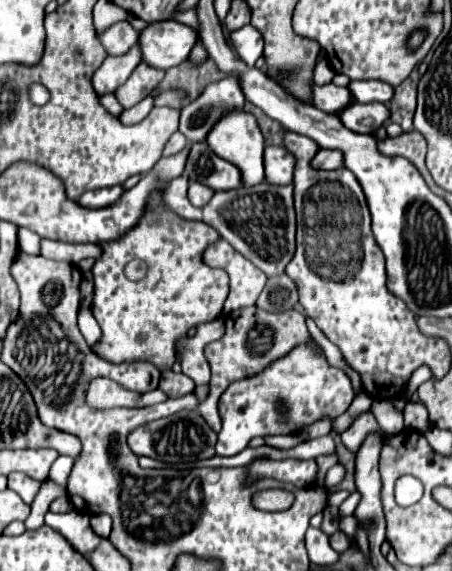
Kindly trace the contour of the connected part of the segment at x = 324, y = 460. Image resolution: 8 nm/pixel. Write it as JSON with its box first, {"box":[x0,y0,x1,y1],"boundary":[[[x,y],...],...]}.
{"box":[316,454,338,486],"boundary":[[[332,454],[332,456],[320,456],[320,458],[316,458],[316,464],[318,464],[318,476],[322,476],[322,480],[318,480],[318,486],[324,486],[326,472],[328,472],[328,468],[332,468],[336,462],[338,462],[338,456],[336,456],[336,454]]]}

